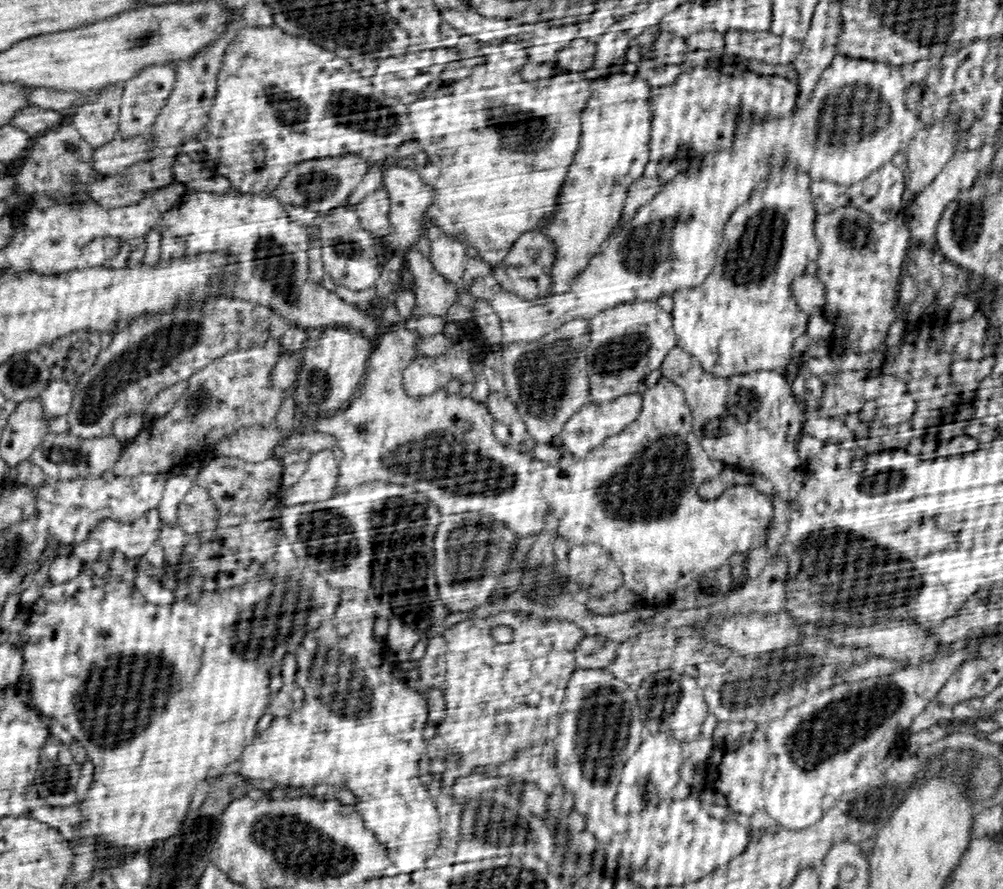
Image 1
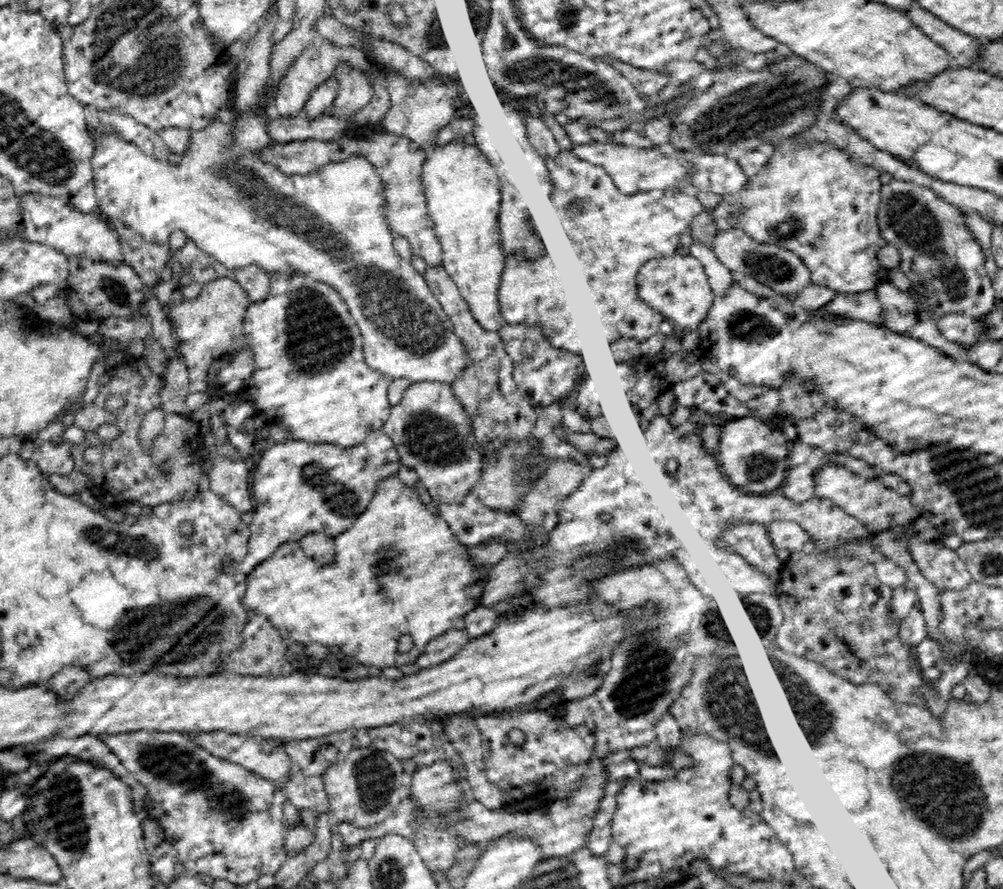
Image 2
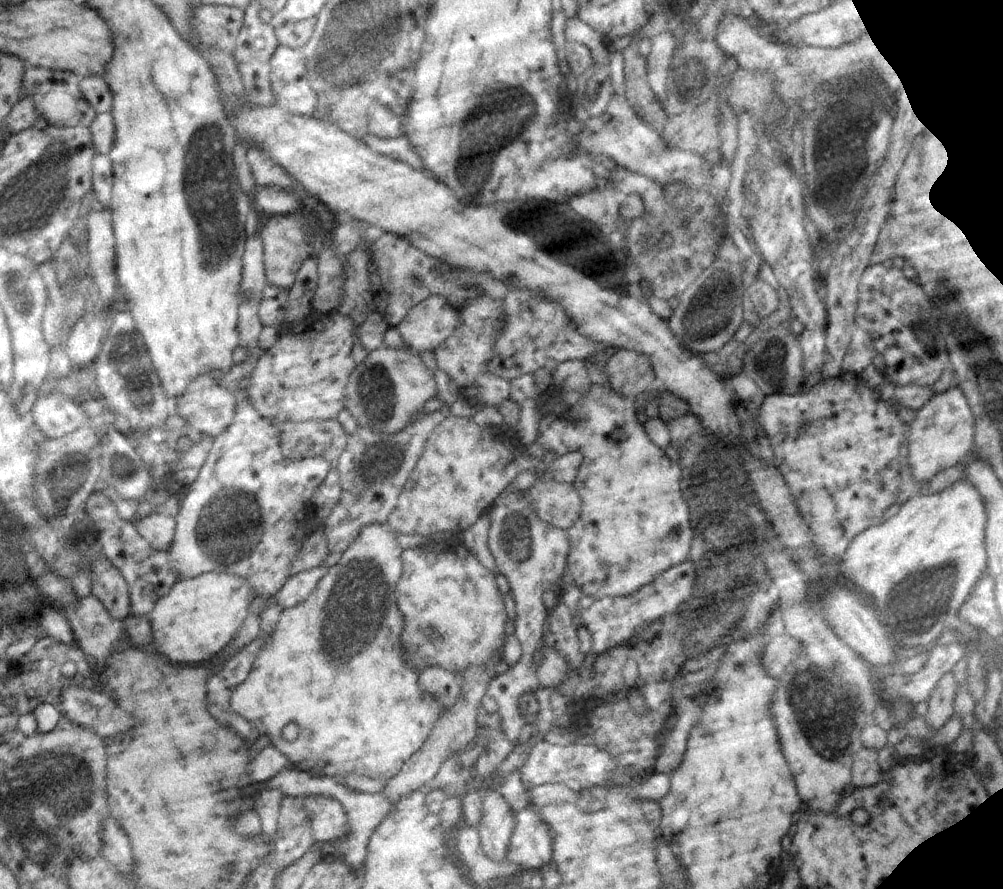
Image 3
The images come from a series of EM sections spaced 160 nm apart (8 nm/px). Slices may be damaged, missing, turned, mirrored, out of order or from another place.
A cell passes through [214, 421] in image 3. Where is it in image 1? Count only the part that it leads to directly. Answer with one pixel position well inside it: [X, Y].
[410, 198]

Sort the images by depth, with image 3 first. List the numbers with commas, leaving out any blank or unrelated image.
3, 2, 1

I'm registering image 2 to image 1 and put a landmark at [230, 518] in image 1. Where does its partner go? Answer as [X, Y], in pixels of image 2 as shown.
[847, 615]

